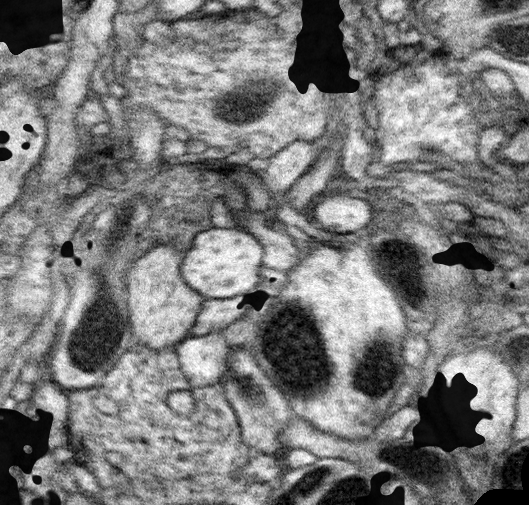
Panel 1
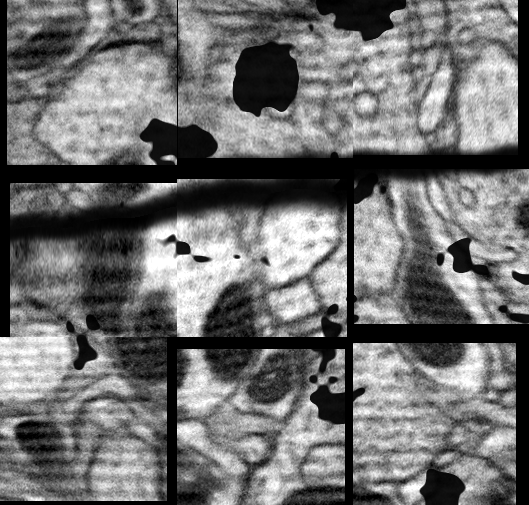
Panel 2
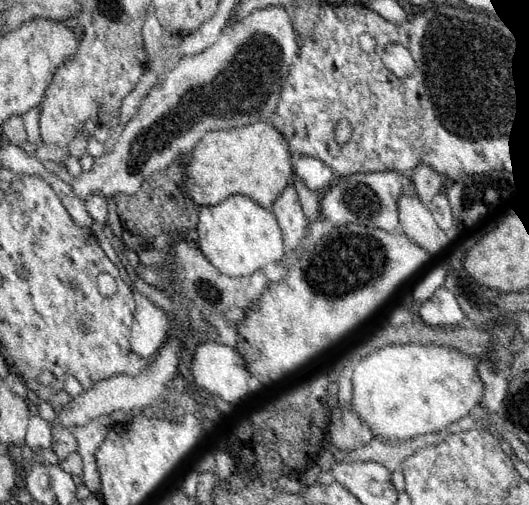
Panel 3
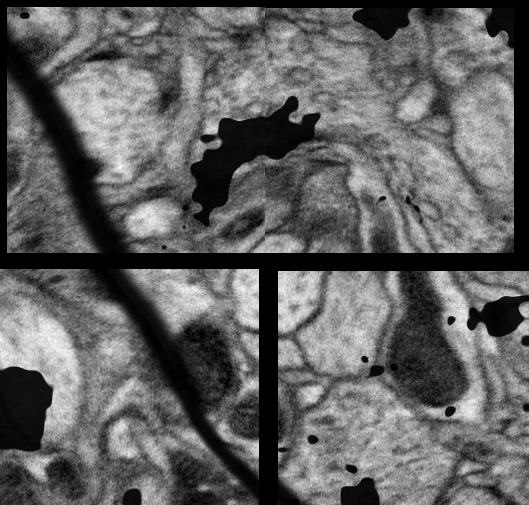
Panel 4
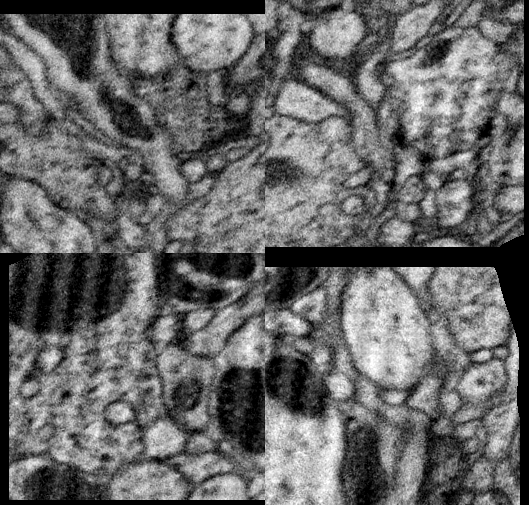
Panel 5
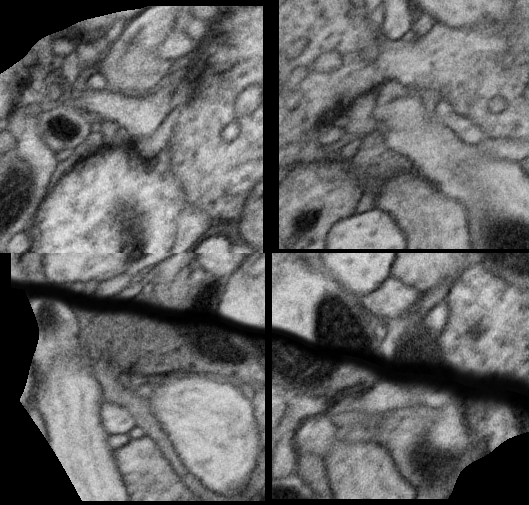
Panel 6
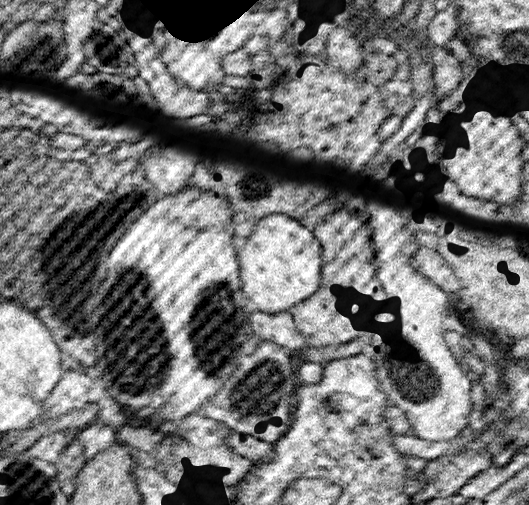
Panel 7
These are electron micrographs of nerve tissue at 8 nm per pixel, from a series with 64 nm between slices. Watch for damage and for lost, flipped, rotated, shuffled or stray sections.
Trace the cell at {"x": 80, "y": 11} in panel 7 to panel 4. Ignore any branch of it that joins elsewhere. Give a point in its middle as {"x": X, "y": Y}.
{"x": 87, "y": 28}

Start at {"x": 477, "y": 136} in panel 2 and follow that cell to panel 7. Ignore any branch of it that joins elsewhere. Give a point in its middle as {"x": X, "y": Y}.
{"x": 483, "y": 150}

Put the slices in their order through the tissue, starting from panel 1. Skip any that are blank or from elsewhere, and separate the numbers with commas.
1, 5, 3, 4, 2, 6, 7

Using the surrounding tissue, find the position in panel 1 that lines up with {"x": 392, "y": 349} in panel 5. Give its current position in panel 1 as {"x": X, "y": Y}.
{"x": 477, "y": 372}

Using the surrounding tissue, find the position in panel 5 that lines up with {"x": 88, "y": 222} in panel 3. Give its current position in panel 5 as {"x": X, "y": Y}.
{"x": 204, "y": 176}

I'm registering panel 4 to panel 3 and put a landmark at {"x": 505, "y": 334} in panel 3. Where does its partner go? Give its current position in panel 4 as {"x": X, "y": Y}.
{"x": 80, "y": 494}

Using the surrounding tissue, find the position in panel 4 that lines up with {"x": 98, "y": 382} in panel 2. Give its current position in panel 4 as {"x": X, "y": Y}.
{"x": 118, "y": 391}

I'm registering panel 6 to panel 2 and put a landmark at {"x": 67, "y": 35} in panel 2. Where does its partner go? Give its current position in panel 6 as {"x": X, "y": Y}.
{"x": 18, "y": 188}

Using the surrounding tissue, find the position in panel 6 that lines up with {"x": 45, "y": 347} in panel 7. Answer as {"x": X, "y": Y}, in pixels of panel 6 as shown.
{"x": 223, "y": 389}

